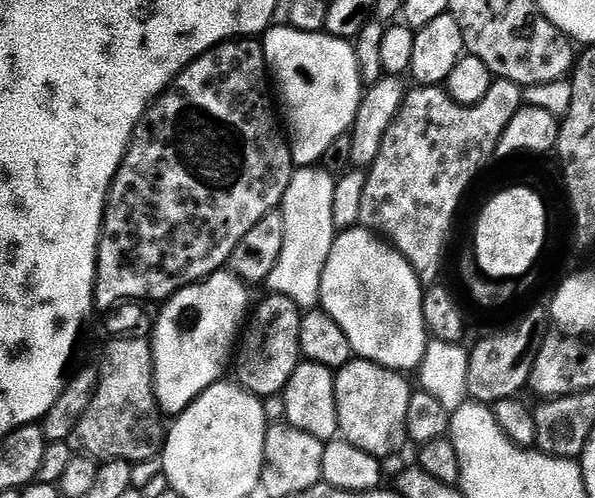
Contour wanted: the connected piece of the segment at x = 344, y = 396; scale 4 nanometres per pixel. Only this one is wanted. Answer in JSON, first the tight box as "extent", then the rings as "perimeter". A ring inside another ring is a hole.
{"extent":[335,359,412,459],"perimeter":[[[352,359],[342,365],[335,373],[335,398],[338,403],[339,433],[346,440],[353,443],[353,447],[361,447],[361,451],[369,451],[369,455],[380,459],[388,459],[394,453],[403,449],[403,444],[408,444],[408,417],[410,415],[412,386],[406,385],[400,374],[381,367],[372,361]]]}

